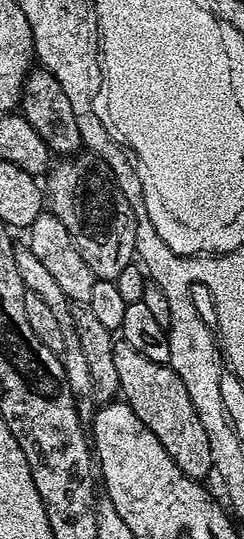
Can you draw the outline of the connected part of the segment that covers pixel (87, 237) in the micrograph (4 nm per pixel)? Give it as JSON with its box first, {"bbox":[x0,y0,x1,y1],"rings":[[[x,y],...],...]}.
{"bbox":[46,155,136,282],"rings":[[[68,155],[51,166],[46,174],[46,205],[57,219],[66,227],[74,247],[86,259],[86,267],[98,279],[115,282],[127,265],[133,264],[136,257],[136,220],[132,208],[116,187],[113,174],[95,156]]]}

